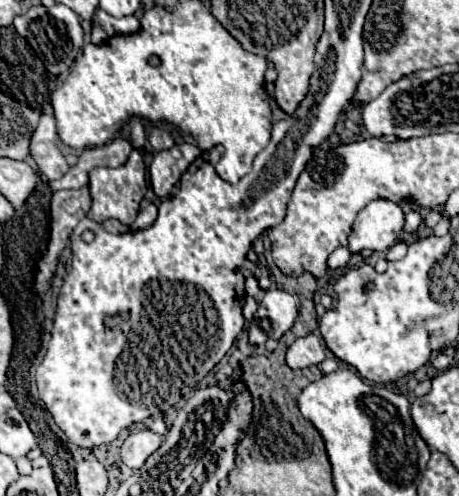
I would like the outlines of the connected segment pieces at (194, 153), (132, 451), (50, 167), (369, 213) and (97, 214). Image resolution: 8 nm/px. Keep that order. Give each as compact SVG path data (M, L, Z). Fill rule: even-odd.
M182 143L174 145L172 149L158 151L150 165L150 183L158 197L170 195L172 187L178 183L180 175L188 169L188 165L200 155L202 151L196 145Z
M140 429L128 435L120 449L120 457L124 465L130 469L140 469L144 461L162 445L162 437L150 429Z
M44 113L40 117L40 123L32 135L30 143L30 155L34 157L38 169L52 181L60 179L68 171L68 163L60 149L56 147L58 133L54 125L54 117L50 113Z
M376 199L358 213L352 233L348 235L348 249L350 253L360 253L364 249L386 251L396 243L402 227L402 207L386 199Z
M132 151L128 161L122 167L96 167L90 171L90 193L92 193L92 209L88 217L96 223L102 223L110 217L118 219L122 225L130 227L138 215L140 201L146 193L146 165L142 161L140 151Z

